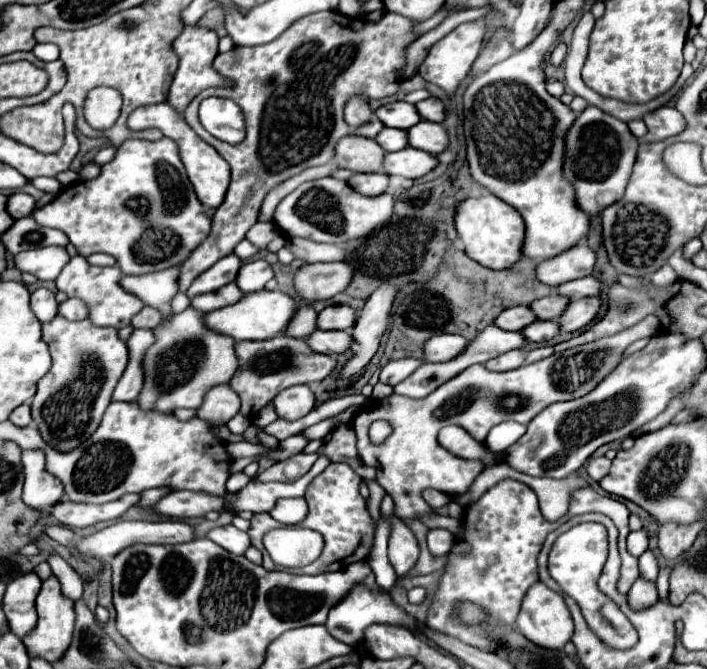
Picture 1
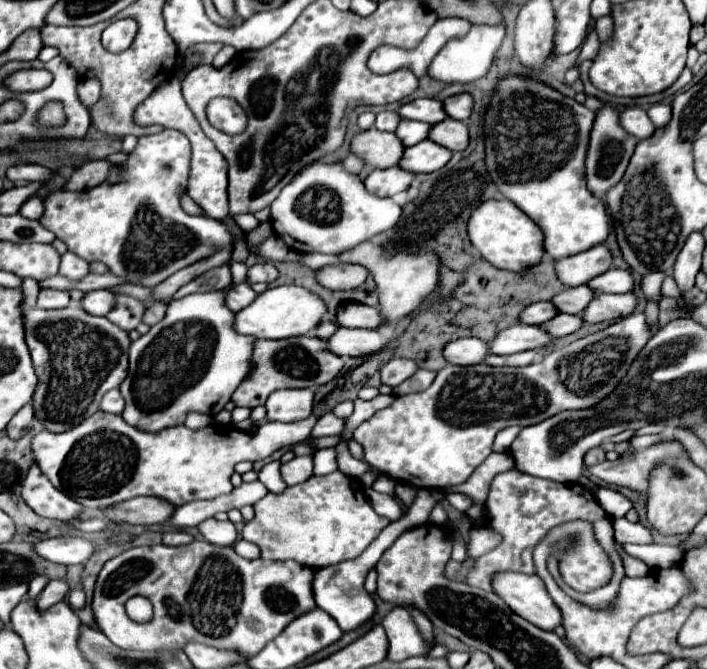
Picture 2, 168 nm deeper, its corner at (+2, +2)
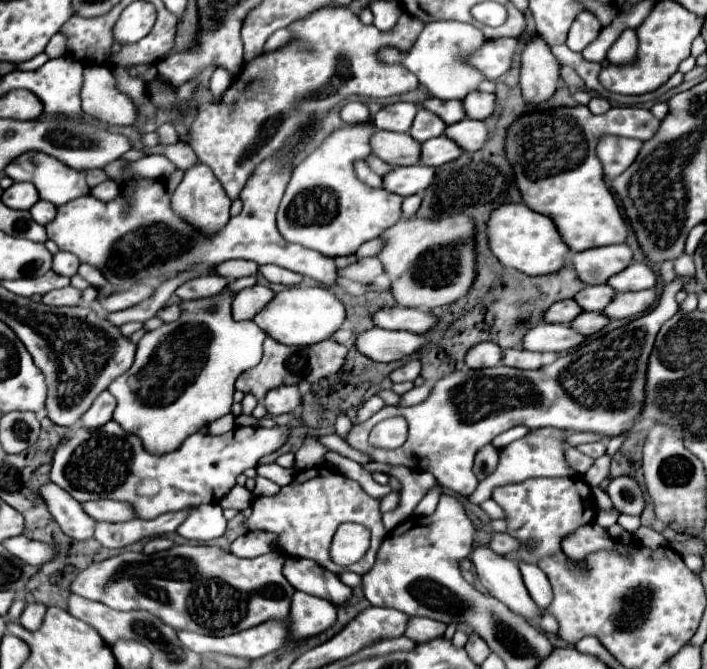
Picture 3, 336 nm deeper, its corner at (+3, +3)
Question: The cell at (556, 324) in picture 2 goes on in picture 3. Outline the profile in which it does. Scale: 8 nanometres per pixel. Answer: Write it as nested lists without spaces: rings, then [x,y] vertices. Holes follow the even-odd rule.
[[[582,312],[580,318],[576,318],[576,322],[572,322],[570,326],[574,330],[580,330],[580,334],[584,334],[584,336],[592,336],[592,334],[600,332],[608,322],[610,322],[610,318],[602,312]]]

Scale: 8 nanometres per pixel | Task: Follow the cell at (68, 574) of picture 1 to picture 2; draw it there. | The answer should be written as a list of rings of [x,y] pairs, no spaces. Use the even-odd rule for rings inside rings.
[[[51,579],[47,583],[47,587],[41,591],[37,605],[39,605],[39,609],[47,609],[47,607],[63,601],[67,597],[67,593],[69,593],[67,581],[63,581],[63,579]]]

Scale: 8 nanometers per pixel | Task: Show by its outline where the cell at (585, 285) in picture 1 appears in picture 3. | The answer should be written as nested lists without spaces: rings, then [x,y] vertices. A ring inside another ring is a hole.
[[[634,262],[632,266],[628,266],[626,270],[622,270],[620,274],[612,276],[608,280],[608,284],[612,288],[616,288],[618,292],[628,292],[628,290],[646,290],[646,288],[654,288],[658,280],[658,274],[642,262]]]

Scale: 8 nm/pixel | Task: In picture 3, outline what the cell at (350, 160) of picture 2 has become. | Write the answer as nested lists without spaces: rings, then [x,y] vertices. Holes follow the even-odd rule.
[[[370,154],[368,158],[366,158],[366,162],[368,162],[368,166],[376,172],[376,174],[380,174],[380,176],[386,176],[388,174],[388,170],[392,172],[396,166],[392,166],[392,164],[386,164],[386,162],[382,162],[378,156],[374,156],[374,154]]]

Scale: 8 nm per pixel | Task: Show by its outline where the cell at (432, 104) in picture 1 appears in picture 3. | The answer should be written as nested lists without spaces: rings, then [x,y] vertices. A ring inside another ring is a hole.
[[[472,92],[468,98],[464,98],[464,108],[468,110],[468,118],[486,120],[496,110],[496,94]]]

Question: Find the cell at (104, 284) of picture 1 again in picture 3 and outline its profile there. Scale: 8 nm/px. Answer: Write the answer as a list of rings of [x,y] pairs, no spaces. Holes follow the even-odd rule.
[[[58,252],[54,256],[54,262],[52,262],[52,270],[56,274],[62,274],[62,276],[74,276],[78,272],[78,266],[80,266],[80,260],[70,254],[70,252]]]

